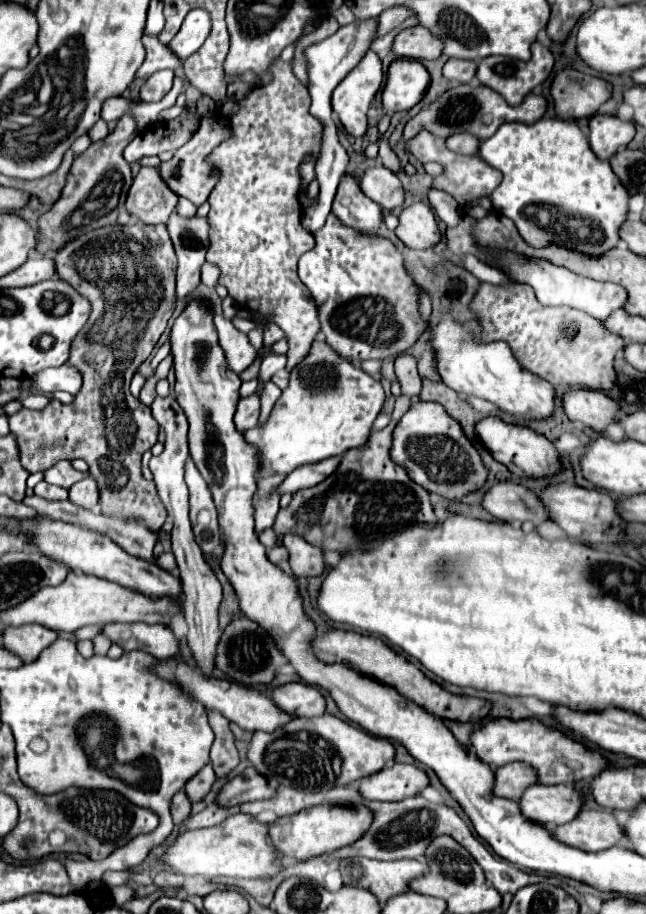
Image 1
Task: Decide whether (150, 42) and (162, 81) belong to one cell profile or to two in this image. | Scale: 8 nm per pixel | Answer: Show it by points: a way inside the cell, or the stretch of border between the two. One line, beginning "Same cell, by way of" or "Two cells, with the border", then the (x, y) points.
Two cells, with the border (145, 81), (152, 74), (155, 74), (160, 70), (170, 69), (177, 73)

